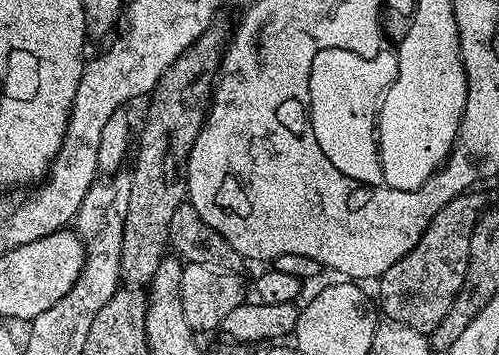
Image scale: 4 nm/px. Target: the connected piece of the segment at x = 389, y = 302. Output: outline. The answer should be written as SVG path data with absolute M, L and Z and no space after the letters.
M463 191L444 203L444 207L436 211L432 223L428 223L424 235L420 235L420 243L416 243L416 247L412 247L404 259L392 263L392 267L377 278L376 301L389 320L416 327L416 331L429 335L440 319L448 315L464 283L470 236L483 208L481 205L482 197L478 191Z

